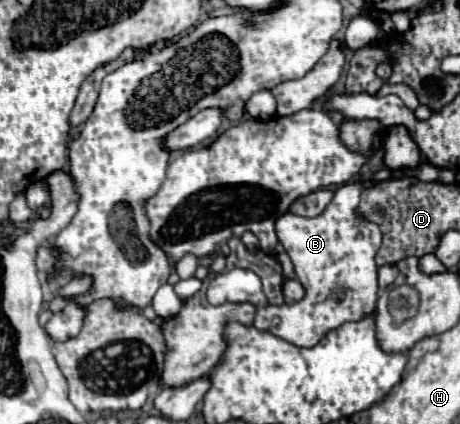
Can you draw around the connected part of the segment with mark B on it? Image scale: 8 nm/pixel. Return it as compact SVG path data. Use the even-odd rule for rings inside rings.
M350 181L336 191L330 205L318 217L310 219L284 213L276 219L278 241L292 259L296 279L304 285L306 295L298 303L260 307L254 319L258 331L268 331L296 347L314 347L330 329L336 329L346 321L358 321L364 313L376 309L378 267L374 257L380 249L380 229L376 223L362 221L354 215L362 191L362 181Z

